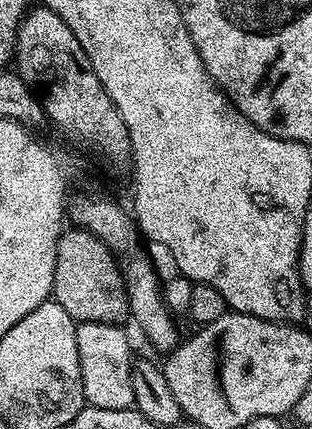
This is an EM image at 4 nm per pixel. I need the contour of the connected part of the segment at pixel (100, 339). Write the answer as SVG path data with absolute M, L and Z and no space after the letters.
M78 322L75 344L79 348L79 372L86 403L95 408L127 410L134 405L132 394L133 362L129 358L129 338L121 326Z

